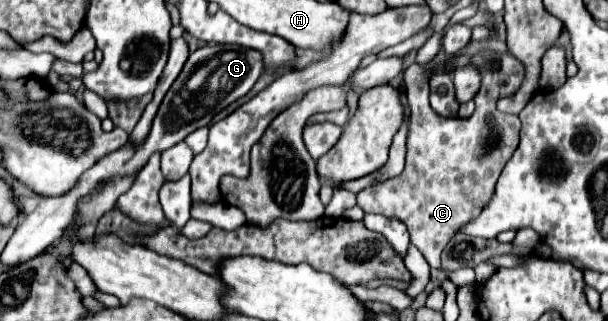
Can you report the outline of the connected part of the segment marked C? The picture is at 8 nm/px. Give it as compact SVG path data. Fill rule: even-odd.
M480 50L470 64L482 72L482 86L474 96L476 110L470 118L442 118L432 112L429 103L429 76L424 68L412 64L404 72L408 104L412 110L406 168L400 176L376 182L358 192L358 206L366 214L382 214L406 224L412 244L424 254L430 268L440 270L440 254L454 232L476 218L494 194L498 176L520 140L518 118L500 114L496 100L512 94L522 78L524 66L510 52Z

